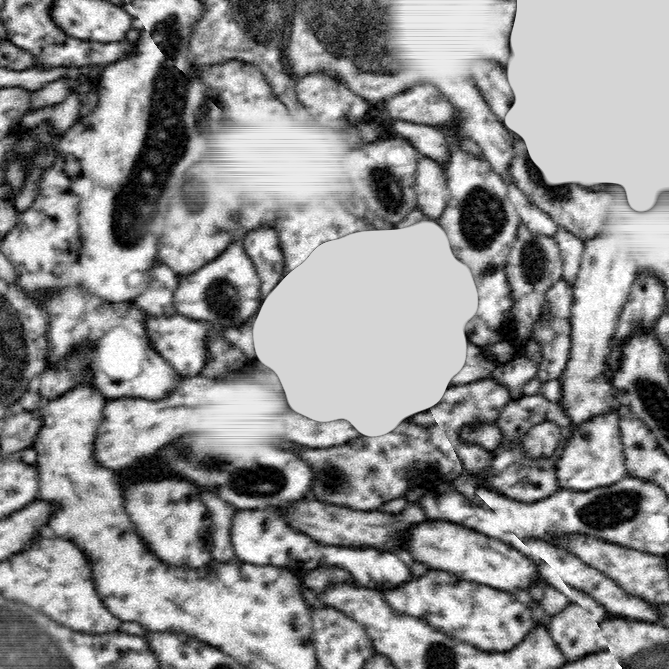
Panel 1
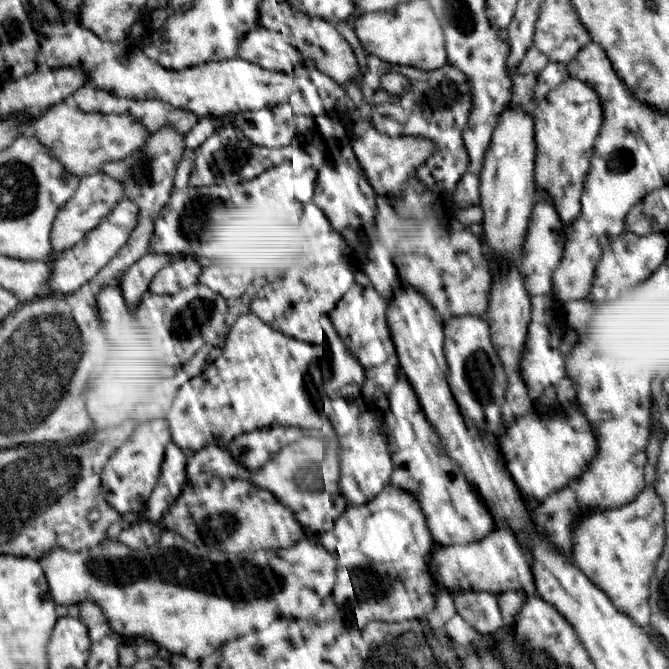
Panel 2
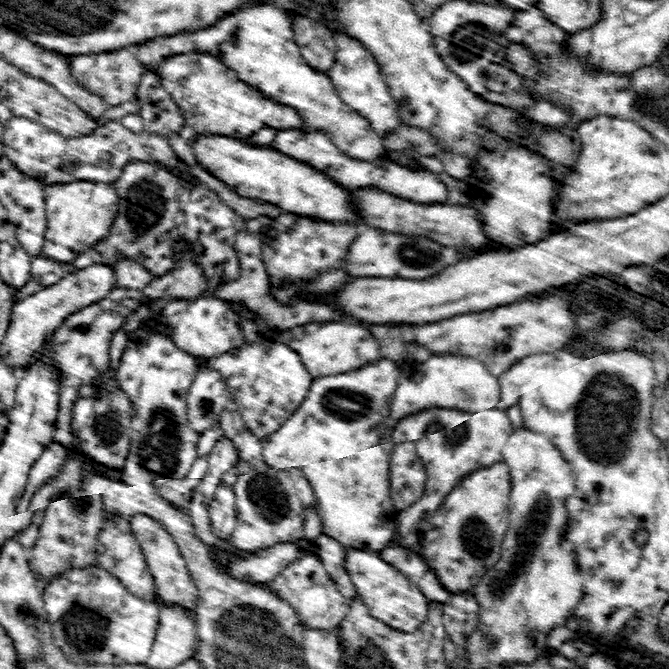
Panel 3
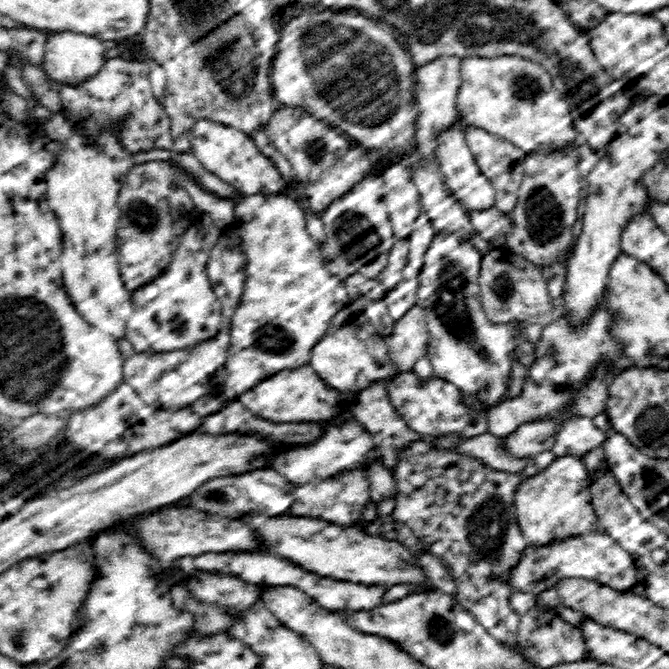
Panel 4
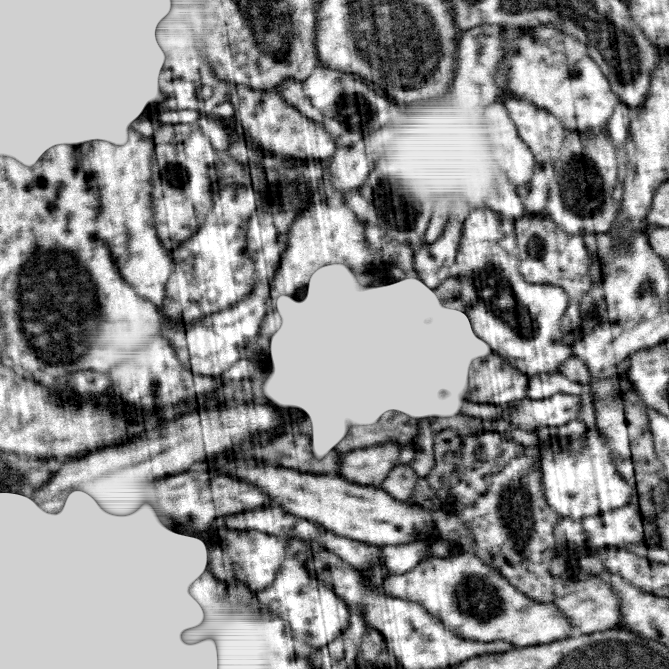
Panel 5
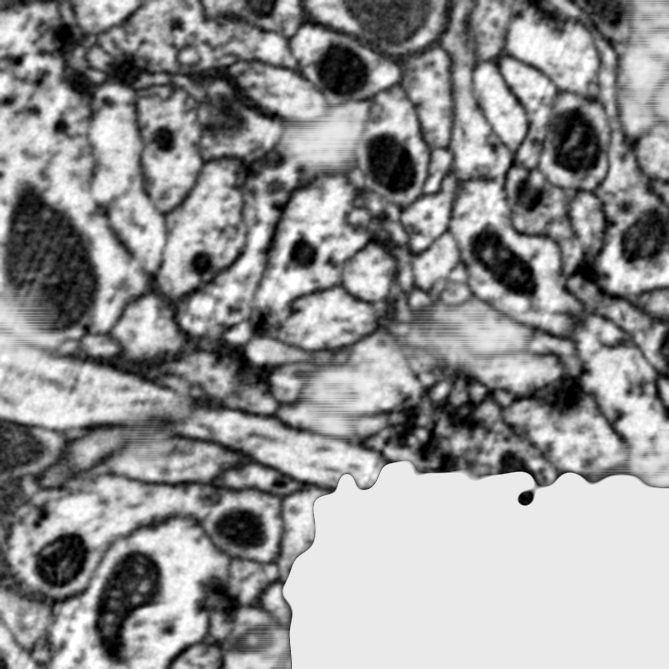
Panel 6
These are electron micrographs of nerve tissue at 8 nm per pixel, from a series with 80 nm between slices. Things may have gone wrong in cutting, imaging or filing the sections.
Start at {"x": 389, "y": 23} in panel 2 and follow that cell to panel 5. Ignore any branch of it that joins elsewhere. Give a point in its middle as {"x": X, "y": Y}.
{"x": 579, "y": 478}

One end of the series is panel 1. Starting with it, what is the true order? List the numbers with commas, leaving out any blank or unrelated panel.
1, 2, 3, 4, 5, 6

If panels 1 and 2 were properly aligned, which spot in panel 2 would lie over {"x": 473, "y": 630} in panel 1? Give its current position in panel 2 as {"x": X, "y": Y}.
{"x": 584, "y": 134}

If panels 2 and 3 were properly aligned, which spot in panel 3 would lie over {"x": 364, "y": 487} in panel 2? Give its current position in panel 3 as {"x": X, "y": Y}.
{"x": 490, "y": 395}

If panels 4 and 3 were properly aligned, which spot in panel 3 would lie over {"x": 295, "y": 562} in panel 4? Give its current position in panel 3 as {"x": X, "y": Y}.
{"x": 347, "y": 184}

